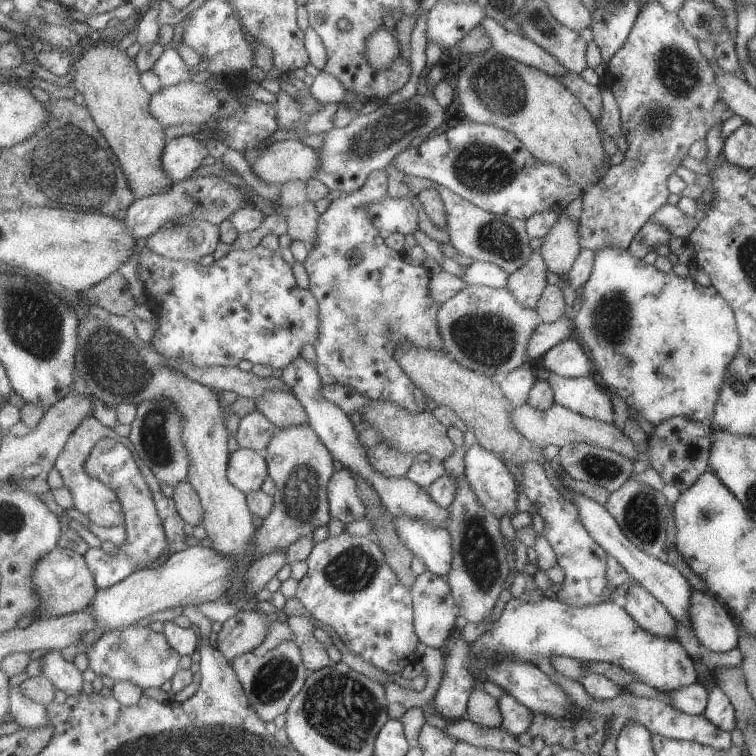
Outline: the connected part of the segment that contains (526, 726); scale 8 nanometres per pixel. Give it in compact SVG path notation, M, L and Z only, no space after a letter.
M504 693L498 701L504 716L502 727L515 736L529 732L534 712L509 693Z

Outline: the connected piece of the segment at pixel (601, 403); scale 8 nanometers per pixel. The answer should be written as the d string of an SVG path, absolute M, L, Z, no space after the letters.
M548 371L546 381L552 388L555 404L599 422L613 423L611 394L601 388L597 378L566 379Z

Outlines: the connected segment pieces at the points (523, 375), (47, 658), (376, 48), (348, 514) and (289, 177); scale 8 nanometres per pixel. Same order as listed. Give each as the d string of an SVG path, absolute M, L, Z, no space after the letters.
M521 366L504 378L501 378L500 385L505 396L514 406L520 407L528 402L531 389L537 381L538 378L533 367Z
M53 649L41 658L42 674L68 697L80 695L83 690L83 674L76 662L65 660L60 649Z
M383 26L367 39L367 58L377 70L389 68L394 58L401 54L395 35L394 28Z
M344 467L332 477L328 486L332 515L343 523L363 520L367 508L357 492L357 480L352 470Z
M299 140L280 141L269 145L251 170L265 182L309 182L322 170L322 154Z

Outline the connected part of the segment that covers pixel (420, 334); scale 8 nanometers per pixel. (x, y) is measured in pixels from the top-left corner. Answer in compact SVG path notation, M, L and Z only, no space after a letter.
M376 170L368 175L365 186L358 191L349 194L344 194L341 197L332 201L331 206L323 213L320 214L319 224L317 227L317 240L314 245L311 245L309 256L303 263L306 272L309 276L309 289L315 293L318 297L320 304L320 316L322 323L320 324L320 337L318 343L314 346L317 354L317 368L320 374L321 380L326 385L342 384L345 386L353 387L356 391L362 392L367 395L373 401L375 399L380 401L389 401L395 404L398 408L405 409L408 413L414 415L425 411L425 395L426 392L421 390L418 385L415 385L411 380L411 377L403 370L402 364L399 364L396 352L402 345L410 344L416 346L418 349L435 349L438 351L443 350L447 355L448 352L444 350L444 340L439 328L438 314L442 303L440 303L433 295L430 289L432 273L425 268L425 266L407 263L407 260L403 258L402 252L397 252L392 249L390 245L386 243L386 237L382 235L382 232L375 226L374 220L371 219L370 212L366 207L370 203L378 203L384 201L387 195L387 186L389 174L387 170Z

